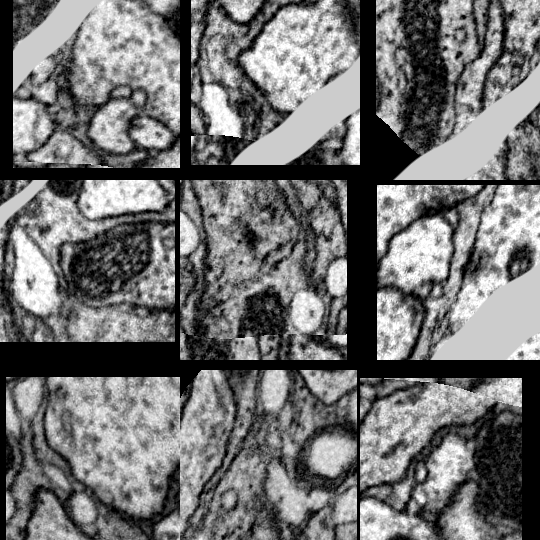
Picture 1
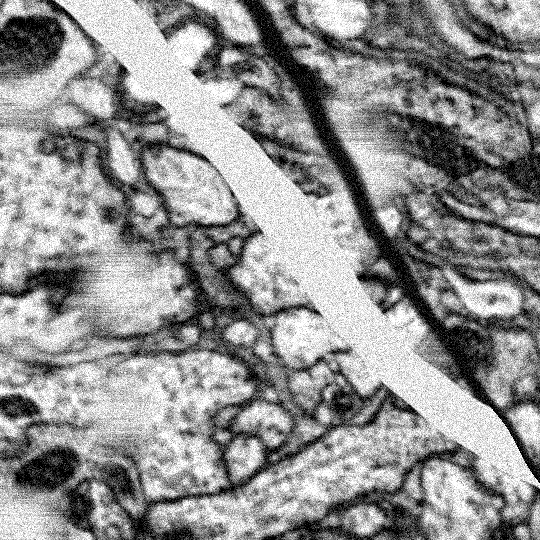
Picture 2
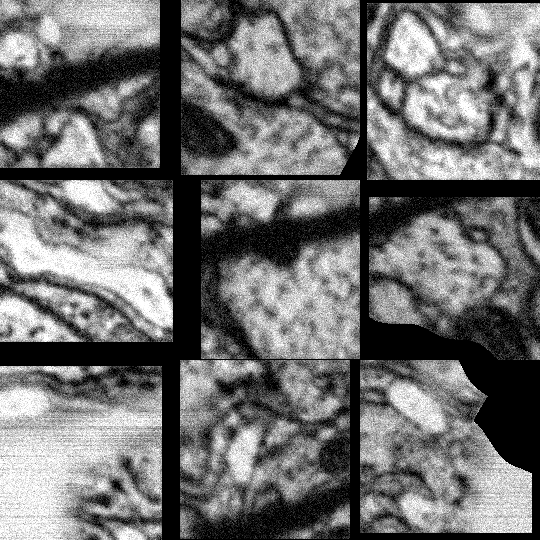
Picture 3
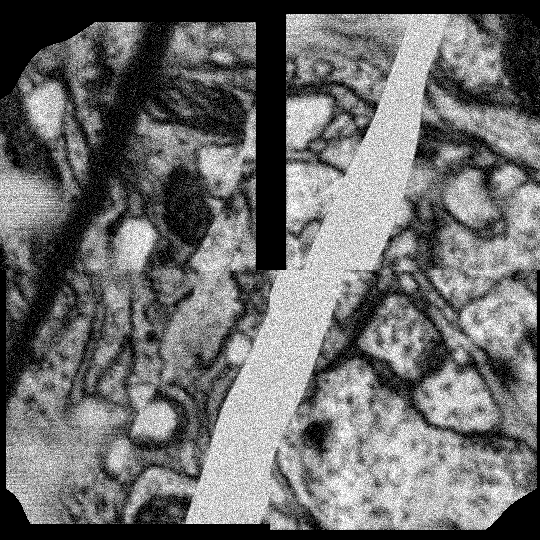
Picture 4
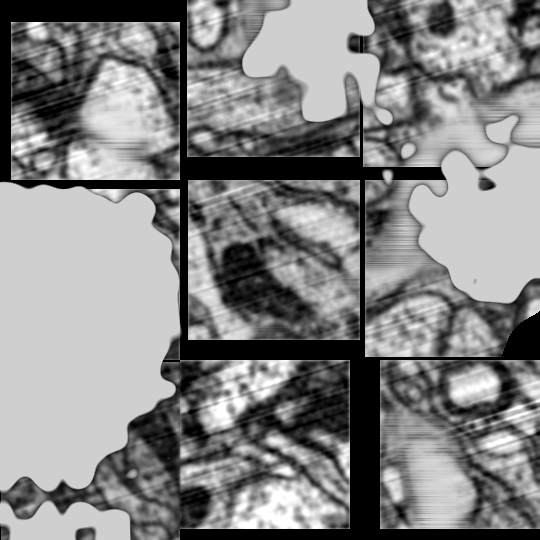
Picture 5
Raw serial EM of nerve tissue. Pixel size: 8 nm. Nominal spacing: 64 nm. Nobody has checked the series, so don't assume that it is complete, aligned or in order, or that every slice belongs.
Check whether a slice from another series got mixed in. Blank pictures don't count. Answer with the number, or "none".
none

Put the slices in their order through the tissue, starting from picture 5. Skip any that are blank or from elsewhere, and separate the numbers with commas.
5, 2, 1, 4, 3

